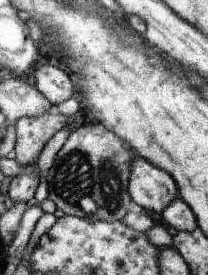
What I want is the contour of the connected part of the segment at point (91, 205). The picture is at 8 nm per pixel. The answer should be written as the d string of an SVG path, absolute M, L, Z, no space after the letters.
M92 121L82 125L68 136L49 169L49 198L57 205L59 214L122 222L132 203L129 179L136 157L138 153L104 124Z

